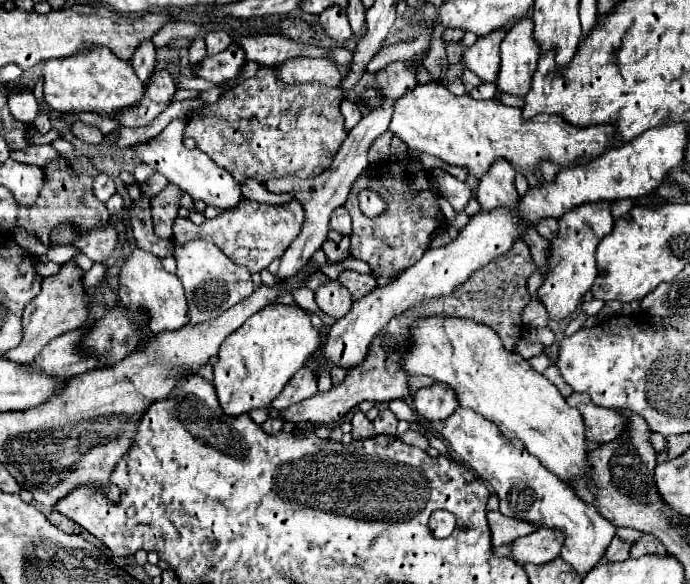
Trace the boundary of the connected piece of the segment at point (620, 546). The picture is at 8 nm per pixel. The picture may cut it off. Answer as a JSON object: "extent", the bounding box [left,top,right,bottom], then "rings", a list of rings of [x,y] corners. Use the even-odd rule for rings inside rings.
{"extent":[604,536,630,562],"rings":[[[618,536],[612,538],[610,546],[606,548],[604,552],[604,560],[610,560],[610,562],[616,562],[616,560],[626,560],[628,558],[628,552],[630,552],[630,542],[626,540],[620,540]]]}

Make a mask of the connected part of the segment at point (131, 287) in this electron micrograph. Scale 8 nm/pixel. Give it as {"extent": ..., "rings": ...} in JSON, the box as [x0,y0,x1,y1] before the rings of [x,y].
{"extent":[120,248,190,334],"rings":[[[136,248],[122,266],[120,300],[126,310],[148,314],[148,330],[152,334],[176,330],[176,328],[190,324],[188,300],[184,296],[184,286],[180,284],[180,278],[174,274],[168,274],[156,256],[152,256],[150,252],[144,252],[140,248]]]}

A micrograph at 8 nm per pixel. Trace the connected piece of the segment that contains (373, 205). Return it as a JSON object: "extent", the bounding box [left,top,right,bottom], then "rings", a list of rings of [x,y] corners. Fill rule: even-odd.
{"extent":[361,188,386,217],"rings":[[[366,188],[361,191],[361,194],[363,194],[363,199],[365,199],[365,215],[367,217],[376,217],[386,208],[386,202],[376,192],[370,192],[370,189]]]}

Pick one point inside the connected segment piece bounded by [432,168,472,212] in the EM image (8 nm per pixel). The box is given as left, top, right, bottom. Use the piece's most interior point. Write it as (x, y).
(457, 193)

